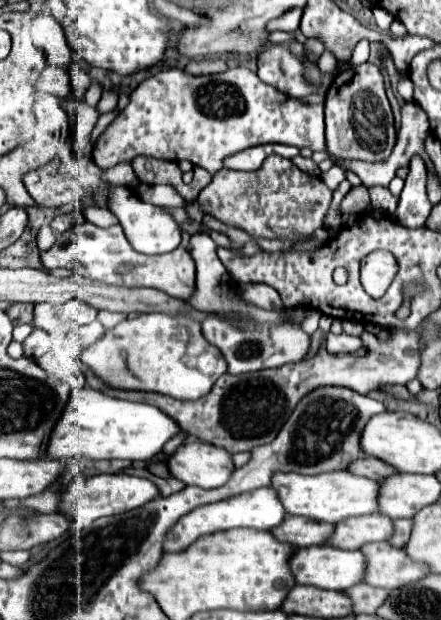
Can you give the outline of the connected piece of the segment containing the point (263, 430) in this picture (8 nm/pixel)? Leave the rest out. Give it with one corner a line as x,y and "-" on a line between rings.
423,323
413,331
399,331
391,329
391,339
387,343
377,341
377,337
371,333
365,347
365,357
341,357
329,354
326,351
326,339
322,339
322,348
314,357
309,357
295,365
283,365
277,369
265,369
255,373
243,373
243,375
229,375
225,373
219,377
219,381
213,385
211,393
207,397
201,397
199,401
175,401
173,397
163,397
159,393
119,393
115,389
105,389
105,393
119,397
119,399
131,399
139,403
149,403
163,413
167,413
171,419
179,423
179,427
205,443
213,443
217,447
227,449
229,453
239,451
253,451
255,447
271,443
279,429
285,425
297,403
311,391
319,387
347,387
355,389
361,395
367,395
369,391
379,389
381,385
405,385
407,381
415,379
417,367
419,367
419,329

